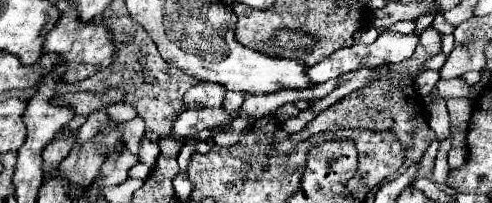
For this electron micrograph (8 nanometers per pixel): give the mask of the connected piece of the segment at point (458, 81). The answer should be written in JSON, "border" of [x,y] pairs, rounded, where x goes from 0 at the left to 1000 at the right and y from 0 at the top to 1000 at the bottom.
{"border":[[[939,384],[894,394],[894,404],[890,404],[890,473],[898,473],[902,493],[911,493],[911,483],[959,473],[959,424],[947,414],[947,394],[939,394]]]}

